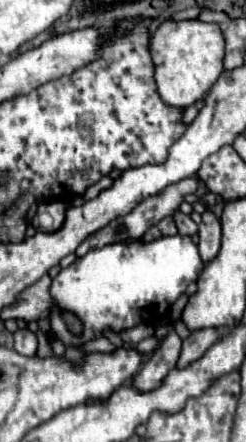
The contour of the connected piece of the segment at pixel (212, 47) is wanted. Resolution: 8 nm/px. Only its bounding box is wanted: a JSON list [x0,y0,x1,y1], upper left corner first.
[151,19,225,109]

